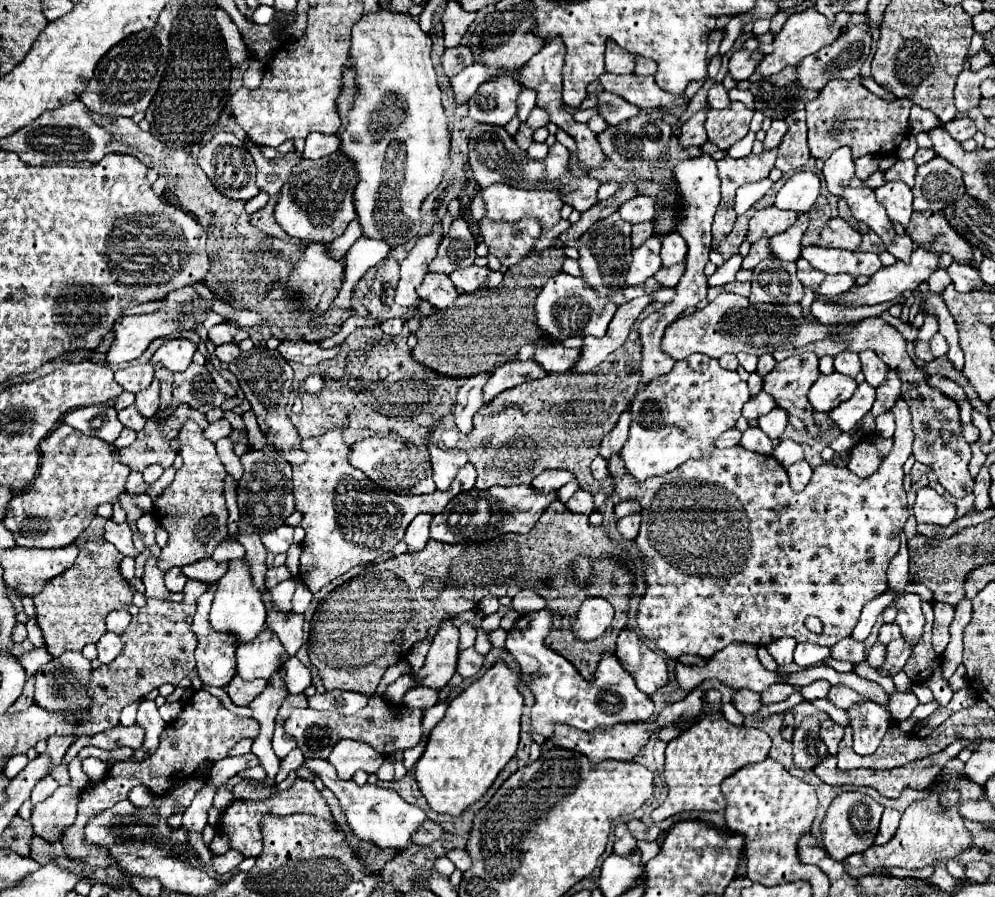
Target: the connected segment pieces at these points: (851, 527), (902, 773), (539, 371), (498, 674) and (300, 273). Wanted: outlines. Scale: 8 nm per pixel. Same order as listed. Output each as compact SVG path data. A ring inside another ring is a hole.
M896 399L896 405L890 411L896 419L896 431L894 431L894 449L888 453L888 457L882 461L880 469L866 479L856 477L854 473L850 473L844 467L836 467L832 463L822 463L820 467L814 469L810 483L806 485L804 491L794 493L788 485L788 473L786 469L772 457L772 455L760 455L754 451L744 449L742 445L730 447L730 449L716 449L714 455L702 457L700 461L686 461L680 469L674 469L672 473L666 473L662 477L652 477L648 481L634 481L634 477L626 471L624 461L620 459L620 453L612 453L612 457L608 459L608 467L610 467L610 477L612 477L612 485L614 485L614 493L622 499L622 501L638 501L640 503L640 531L634 539L636 549L640 551L642 557L642 567L644 567L644 579L646 579L646 593L640 599L638 605L638 627L642 629L644 637L650 639L652 643L656 643L658 649L662 649L670 659L678 659L684 653L690 655L700 655L704 659L710 659L716 651L724 649L726 645L734 643L734 641L742 641L742 643L750 643L750 645L768 645L776 639L784 639L784 637L794 637L796 641L810 641L816 645L826 645L832 647L834 643L838 643L844 637L850 637L852 629L856 627L862 607L882 595L884 591L888 591L888 579L886 579L886 567L890 563L890 559L898 553L900 547L900 529L904 527L904 521L908 517L908 509L906 509L906 491L902 489L902 479L904 479L904 471L902 465L904 461L912 455L912 443L914 443L914 429L912 429L912 415L910 415L910 407L906 403L906 399ZM814 615L824 623L824 631L820 635L810 633L804 625L806 617Z
M956 741L956 743L952 743L948 749L944 749L944 751L940 751L940 753L934 753L934 755L930 755L930 757L924 757L924 759L912 761L912 763L908 763L908 765L904 765L904 767L896 767L896 769L888 769L888 771L876 771L876 769L840 771L840 769L836 767L834 755L830 755L828 759L820 761L820 765L816 765L814 773L816 773L822 781L826 781L828 785L868 785L868 787L878 789L878 791L880 791L880 795L896 799L896 797L900 795L900 791L902 791L902 789L906 789L906 787L910 787L910 789L920 789L920 791L922 791L922 789L926 789L926 787L934 781L934 777L938 775L938 771L940 771L940 769L944 769L946 761L954 759L954 757L960 753L960 749L962 749L964 745L970 745L970 747L974 749L974 743L968 743L968 741Z
M534 359L508 361L508 363L494 369L488 385L484 387L484 401L490 403L504 389L516 387L516 385L532 381L532 379L544 379L546 375L548 375L546 369L540 363L536 363Z
M496 661L482 679L450 701L444 719L432 729L426 751L416 763L418 787L432 811L460 815L486 793L502 767L516 755L524 709L520 687L526 687L528 681L520 669Z
M312 243L304 257L294 267L288 283L290 291L298 293L306 307L320 313L340 293L344 281L344 259L334 259L326 243Z

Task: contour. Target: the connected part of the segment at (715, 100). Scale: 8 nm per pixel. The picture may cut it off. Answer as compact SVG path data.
M714 83L708 91L708 105L712 109L726 109L730 105L730 97L728 97L728 91L724 89L722 83Z

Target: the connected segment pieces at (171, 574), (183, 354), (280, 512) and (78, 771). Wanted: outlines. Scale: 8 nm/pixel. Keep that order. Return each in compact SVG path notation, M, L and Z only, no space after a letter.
M172 567L172 569L166 571L164 581L166 581L166 587L168 587L170 591L182 591L182 589L184 589L184 583L186 583L186 577L184 577L182 569Z
M168 339L154 355L152 363L162 363L170 371L184 371L192 363L192 355L196 353L196 343L190 339Z
M266 445L264 449L248 449L244 455L240 455L240 463L244 467L244 475L240 477L238 483L240 521L238 521L238 531L232 533L228 541L236 541L242 533L264 533L266 523L284 523L286 517L290 517L296 511L292 469L278 447Z
M78 759L70 763L68 771L70 771L70 785L72 785L72 787L84 789L84 787L90 783L90 779L88 779L88 777L86 777L86 773L82 771L82 767L80 767L80 761L78 761Z

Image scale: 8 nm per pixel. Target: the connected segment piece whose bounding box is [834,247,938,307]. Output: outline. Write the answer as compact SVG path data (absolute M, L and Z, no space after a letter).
M916 249L912 253L912 261L904 263L904 261L896 261L890 267L882 267L880 271L876 271L870 281L866 285L854 285L852 289L848 289L846 293L836 295L836 305L844 305L844 307L864 307L864 305L876 305L876 303L884 303L884 301L894 301L898 295L902 295L904 291L914 291L918 289L918 285L922 281L926 281L934 271L938 269L938 255L936 253L928 253L926 249Z

